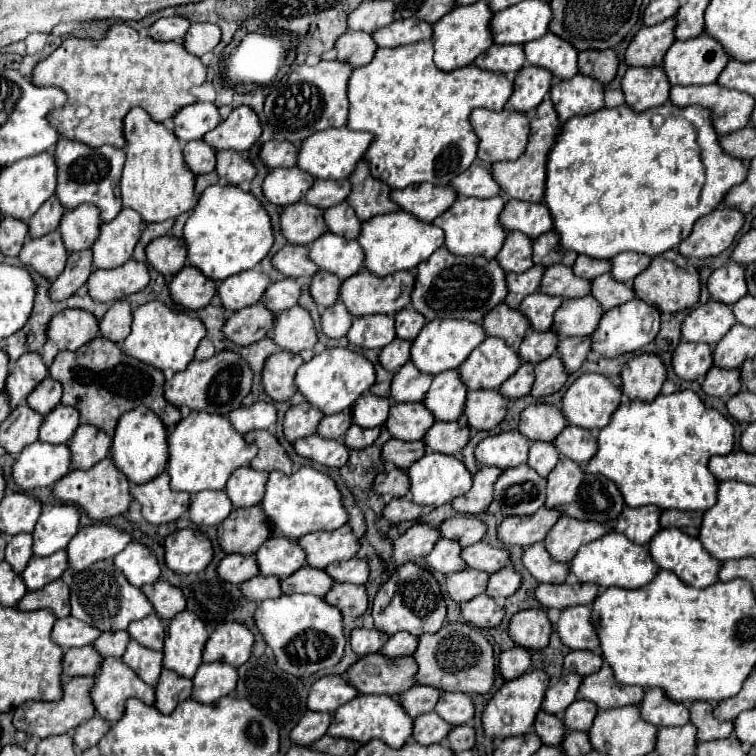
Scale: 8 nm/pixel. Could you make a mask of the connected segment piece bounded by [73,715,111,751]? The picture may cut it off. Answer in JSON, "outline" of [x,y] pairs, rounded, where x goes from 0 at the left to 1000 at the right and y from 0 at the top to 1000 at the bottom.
{"outline":[[[126,946],[123,951],[107,956],[107,959],[99,964],[99,972],[97,972],[99,988],[102,988],[104,993],[112,993],[112,991],[128,985],[131,978],[134,978],[144,964],[147,964],[144,954],[139,954],[136,948],[128,948],[128,946]]]}

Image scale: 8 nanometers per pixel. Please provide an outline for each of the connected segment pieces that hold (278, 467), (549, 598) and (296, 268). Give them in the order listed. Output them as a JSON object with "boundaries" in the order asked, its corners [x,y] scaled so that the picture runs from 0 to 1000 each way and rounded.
{"boundaries":[[[[332,570],[324,575],[327,583],[343,591],[340,604],[332,610],[332,618],[340,623],[374,623],[388,626],[388,610],[382,607],[377,591],[366,583],[358,570]]],[[[716,771],[708,782],[710,792],[721,803],[731,806],[750,806],[758,800],[782,800],[792,784],[790,774],[774,774],[774,771]]],[[[377,324],[361,343],[361,351],[380,366],[414,366],[422,356],[409,345],[406,324]]]]}

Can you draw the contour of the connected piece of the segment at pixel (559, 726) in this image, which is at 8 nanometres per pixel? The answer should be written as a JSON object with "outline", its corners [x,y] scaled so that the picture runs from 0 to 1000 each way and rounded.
{"outline":[[[713,940],[705,962],[721,985],[739,985],[750,970],[745,951],[721,940]]]}

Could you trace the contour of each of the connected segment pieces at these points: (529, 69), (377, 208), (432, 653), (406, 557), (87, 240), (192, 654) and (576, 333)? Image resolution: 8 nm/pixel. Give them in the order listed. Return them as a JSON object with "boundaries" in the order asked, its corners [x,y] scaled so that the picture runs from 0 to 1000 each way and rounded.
{"boundaries":[[[[694,86],[681,102],[681,118],[673,131],[673,139],[681,147],[692,147],[692,149],[705,147],[726,123],[729,104],[731,99],[724,91]]],[[[483,210],[475,213],[470,229],[464,231],[464,245],[467,253],[459,261],[459,269],[470,276],[478,292],[488,292],[496,284],[507,284],[528,276],[525,269],[520,269],[515,261],[520,250],[491,231],[488,213]]],[[[591,824],[583,835],[554,843],[554,856],[549,861],[549,874],[554,880],[552,903],[573,906],[583,914],[597,911],[644,911],[644,914],[610,914],[610,917],[647,917],[655,903],[655,866],[652,853],[644,843],[620,824]]],[[[567,692],[544,694],[525,716],[520,726],[520,745],[528,750],[536,742],[554,742],[573,729],[573,721],[583,713],[581,697]]],[[[104,271],[102,276],[94,276],[83,284],[78,308],[83,313],[86,327],[97,332],[118,329],[123,324],[123,316],[128,316],[128,303],[134,300],[134,284],[123,271]]],[[[247,806],[231,813],[221,824],[221,843],[216,856],[218,885],[253,898],[269,874],[274,845],[276,837],[271,832],[271,824],[266,824],[261,813],[250,811]]],[[[782,390],[769,396],[747,396],[734,414],[731,438],[742,446],[776,446],[795,425],[800,409],[784,398]]]]}

